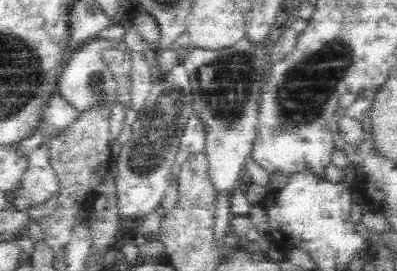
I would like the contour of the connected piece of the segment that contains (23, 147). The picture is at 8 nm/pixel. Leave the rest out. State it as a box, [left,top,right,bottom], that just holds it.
[17,92,78,160]

